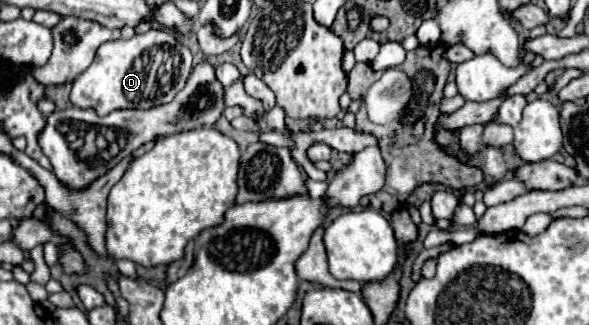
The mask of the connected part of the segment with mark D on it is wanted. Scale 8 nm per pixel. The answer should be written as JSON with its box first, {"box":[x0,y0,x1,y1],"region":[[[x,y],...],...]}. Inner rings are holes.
{"box":[70,29,192,115],"region":[[[150,29],[132,39],[106,41],[98,47],[92,65],[76,77],[70,91],[70,101],[80,107],[92,107],[98,115],[108,115],[116,109],[150,109],[162,101],[174,99],[184,87],[192,69],[192,53],[166,29]]]}

